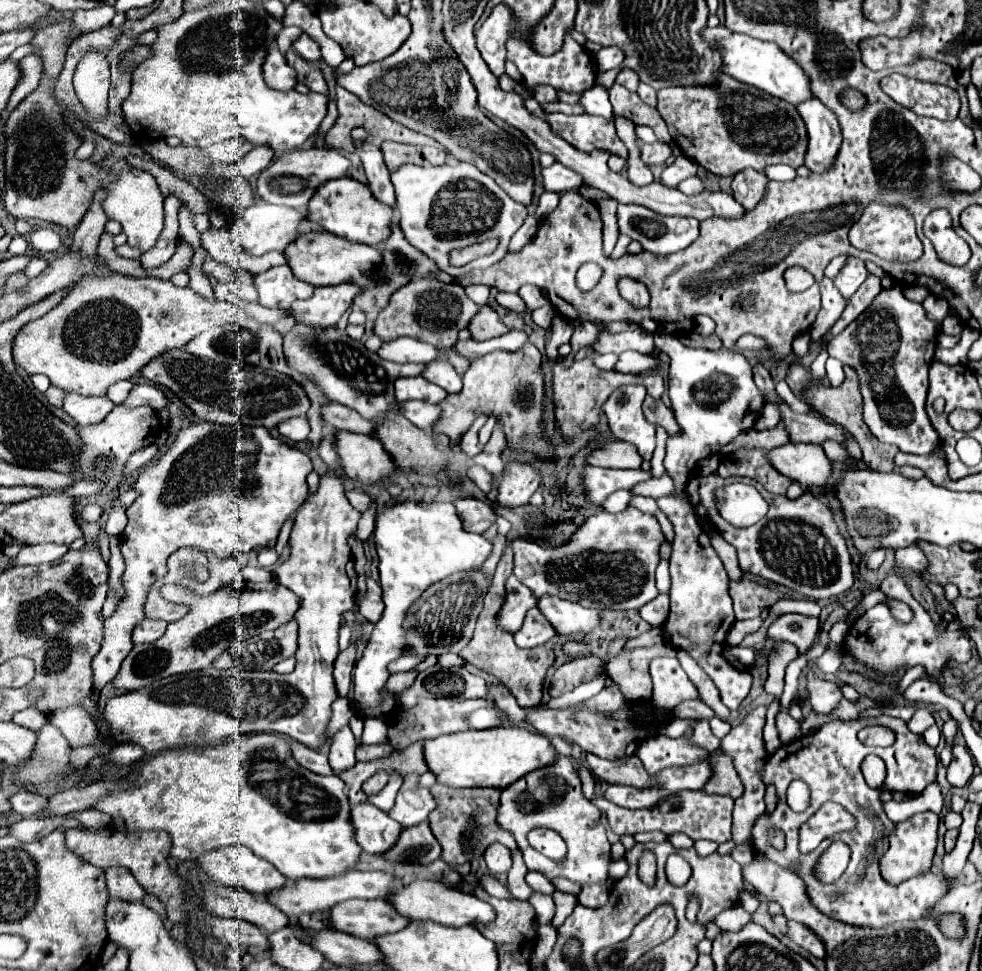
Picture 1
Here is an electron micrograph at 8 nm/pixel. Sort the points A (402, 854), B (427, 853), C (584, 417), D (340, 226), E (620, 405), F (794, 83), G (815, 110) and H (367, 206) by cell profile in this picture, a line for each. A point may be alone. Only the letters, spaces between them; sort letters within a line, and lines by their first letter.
A B
C
D H
E
F
G

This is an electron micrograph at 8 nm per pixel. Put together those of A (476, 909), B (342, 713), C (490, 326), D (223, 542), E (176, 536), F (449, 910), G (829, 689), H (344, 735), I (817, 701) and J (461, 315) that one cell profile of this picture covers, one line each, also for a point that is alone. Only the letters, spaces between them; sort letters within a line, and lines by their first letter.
A F
B
C
D E
G I
H
J

